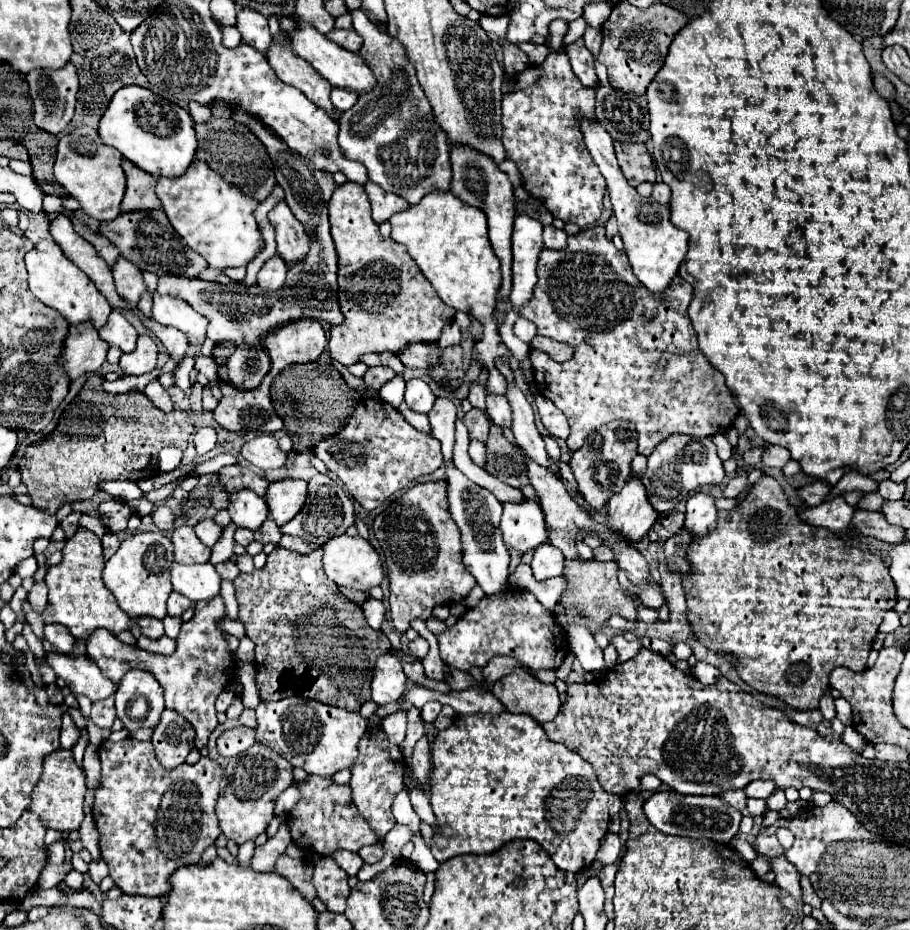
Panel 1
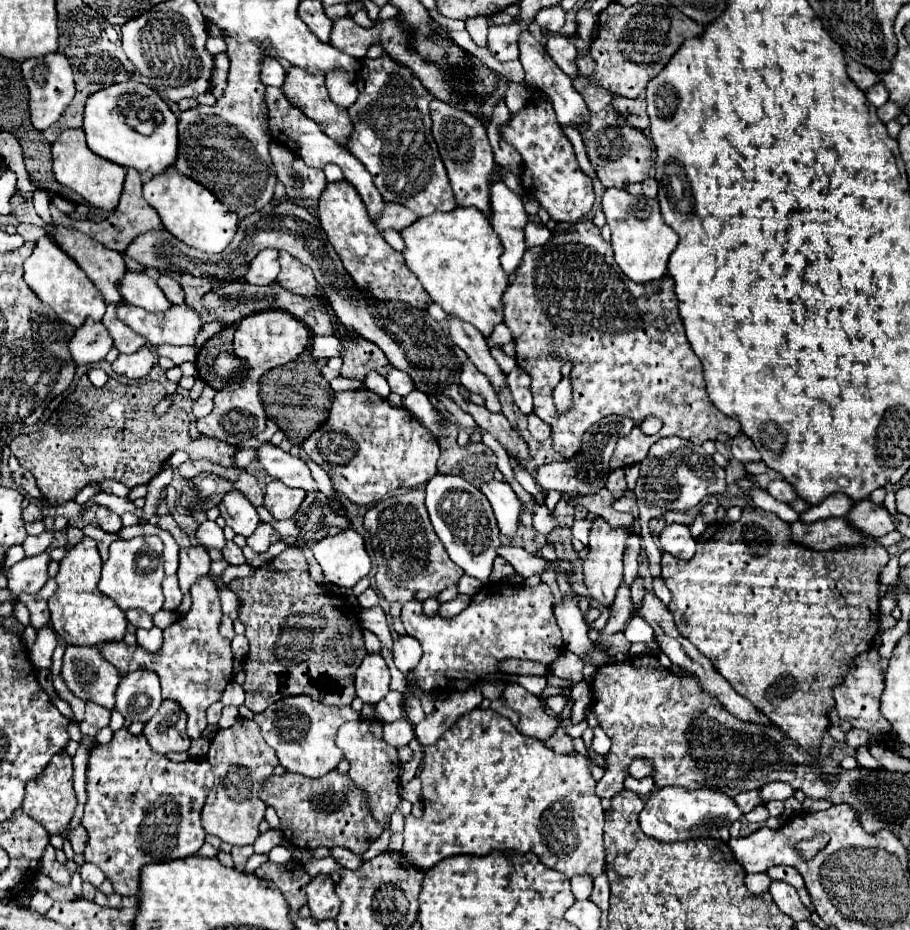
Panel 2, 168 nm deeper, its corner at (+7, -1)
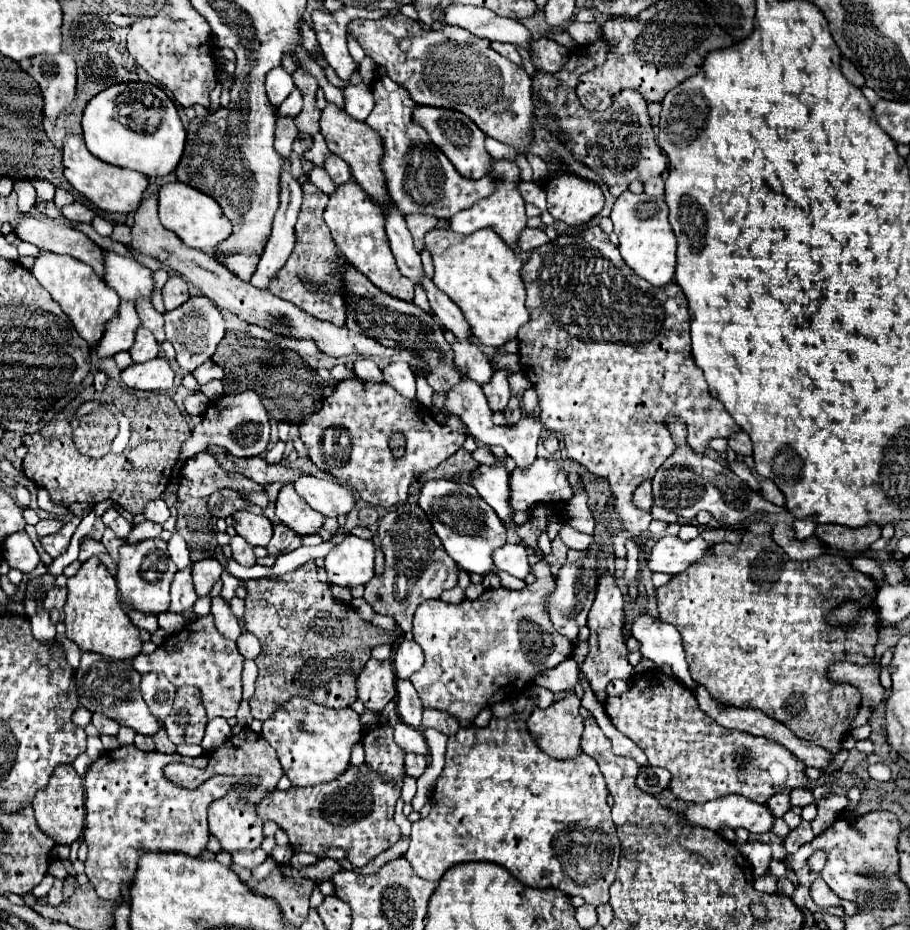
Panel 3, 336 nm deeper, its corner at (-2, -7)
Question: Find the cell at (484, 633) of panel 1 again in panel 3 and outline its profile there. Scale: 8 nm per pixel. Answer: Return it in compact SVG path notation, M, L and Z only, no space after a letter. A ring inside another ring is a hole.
M542 559L536 565L532 565L532 571L536 573L536 581L528 585L522 591L512 589L486 589L476 601L464 599L458 605L448 605L440 599L430 599L418 605L414 613L414 627L412 635L414 641L422 647L426 655L426 663L420 671L416 671L410 681L414 689L418 691L418 697L422 699L424 707L446 711L460 719L460 725L472 725L474 717L488 705L494 705L498 701L504 701L512 697L516 691L532 683L532 679L552 669L554 665L566 661L572 655L574 643L560 635L554 625L550 625L548 617L548 597L554 593L554 575L550 573L550 565Z

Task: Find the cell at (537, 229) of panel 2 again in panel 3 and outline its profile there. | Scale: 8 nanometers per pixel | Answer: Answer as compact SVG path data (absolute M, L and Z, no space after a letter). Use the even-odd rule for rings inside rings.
M524 229L522 235L520 235L520 247L522 251L532 251L532 249L538 249L542 245L546 245L550 239L548 235L542 231L542 229Z

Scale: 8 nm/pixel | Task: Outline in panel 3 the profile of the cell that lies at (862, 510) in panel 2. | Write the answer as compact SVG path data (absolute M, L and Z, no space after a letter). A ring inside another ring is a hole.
M874 523L864 525L862 529L850 529L846 525L818 525L816 535L820 541L824 541L828 547L840 549L840 551L866 551L874 541L882 537L882 529Z

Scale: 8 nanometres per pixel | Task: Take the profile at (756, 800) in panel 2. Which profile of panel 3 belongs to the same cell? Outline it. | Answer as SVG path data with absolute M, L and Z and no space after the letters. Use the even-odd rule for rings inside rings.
M778 793L778 795L770 797L770 801L766 801L766 807L770 809L770 813L772 813L774 817L782 817L782 815L790 809L788 793Z

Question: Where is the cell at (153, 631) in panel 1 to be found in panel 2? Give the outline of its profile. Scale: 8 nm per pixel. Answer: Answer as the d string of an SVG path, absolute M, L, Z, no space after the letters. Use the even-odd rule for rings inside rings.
M131 609L131 611L125 613L125 617L127 617L127 621L129 621L131 625L135 625L135 627L143 627L143 629L151 629L151 627L153 627L153 619L151 619L151 615L147 615L145 611Z

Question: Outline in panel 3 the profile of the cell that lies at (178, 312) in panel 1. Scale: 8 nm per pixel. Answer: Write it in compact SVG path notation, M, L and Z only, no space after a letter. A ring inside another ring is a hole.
M106 253L106 285L110 285L122 301L140 301L154 297L154 273L134 259Z

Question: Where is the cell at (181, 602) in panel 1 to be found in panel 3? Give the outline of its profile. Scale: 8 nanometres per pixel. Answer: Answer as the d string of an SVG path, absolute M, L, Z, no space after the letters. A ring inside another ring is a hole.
M186 567L186 569L182 569L182 571L176 571L174 581L172 581L170 597L172 597L172 605L170 605L170 611L172 611L172 613L184 613L186 609L190 609L190 607L194 605L194 601L196 601L198 597L196 597L194 587L192 587L190 567Z

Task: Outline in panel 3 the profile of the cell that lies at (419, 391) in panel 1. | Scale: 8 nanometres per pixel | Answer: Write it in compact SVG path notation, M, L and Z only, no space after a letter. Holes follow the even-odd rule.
M390 363L382 369L386 383L390 383L402 397L416 399L416 375L406 363Z

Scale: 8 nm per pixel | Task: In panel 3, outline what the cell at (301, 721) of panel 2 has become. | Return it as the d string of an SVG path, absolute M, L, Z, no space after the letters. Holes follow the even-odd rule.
M292 697L274 717L264 721L262 737L276 749L284 775L298 787L320 785L336 779L350 767L350 751L362 739L360 715L346 709L322 707L306 697Z

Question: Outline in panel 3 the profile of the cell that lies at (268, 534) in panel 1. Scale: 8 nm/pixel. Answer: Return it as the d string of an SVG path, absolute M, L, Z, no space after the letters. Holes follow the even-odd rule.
M278 523L274 525L274 537L270 539L270 543L266 545L268 549L268 555L272 557L278 557L282 553L288 553L288 551L294 551L296 547L300 547L300 535L290 531L286 525Z

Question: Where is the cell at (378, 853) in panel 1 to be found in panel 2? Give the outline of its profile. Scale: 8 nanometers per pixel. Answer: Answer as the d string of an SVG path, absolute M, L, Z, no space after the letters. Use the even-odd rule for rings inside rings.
M343 847L331 849L331 857L345 869L357 869L363 863L359 855L353 855L353 851L343 851Z

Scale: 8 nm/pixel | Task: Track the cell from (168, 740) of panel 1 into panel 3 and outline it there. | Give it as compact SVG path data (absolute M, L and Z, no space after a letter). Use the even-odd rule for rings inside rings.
M180 687L174 699L174 713L164 719L164 727L174 745L200 745L206 729L206 711L194 687Z

